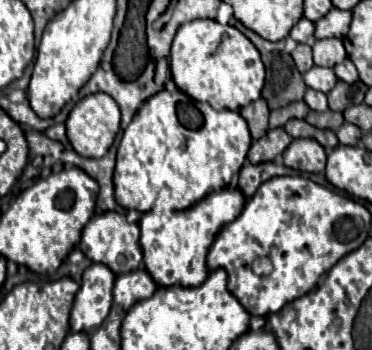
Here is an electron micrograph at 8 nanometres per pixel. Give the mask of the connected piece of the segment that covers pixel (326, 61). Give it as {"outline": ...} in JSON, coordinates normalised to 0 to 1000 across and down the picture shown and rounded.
{"outline":[[[884,109],[884,114],[852,114],[841,126],[841,171],[852,189],[895,194],[901,183],[917,183],[927,171],[927,137],[922,114]]]}

